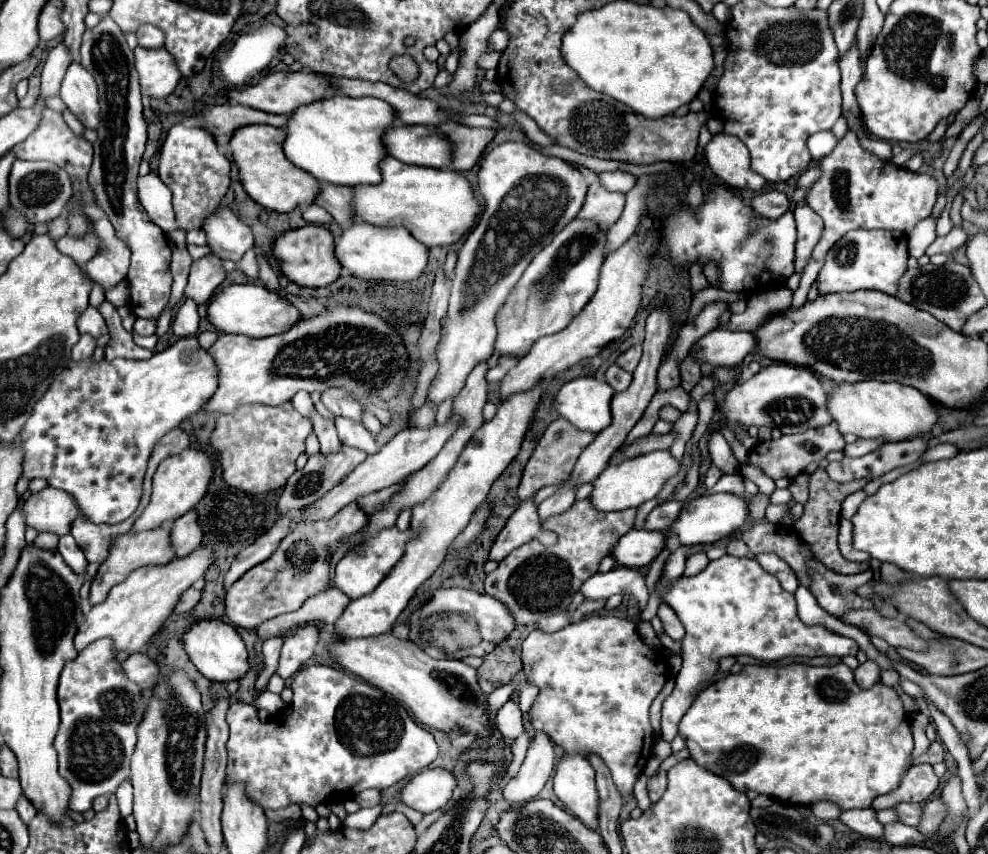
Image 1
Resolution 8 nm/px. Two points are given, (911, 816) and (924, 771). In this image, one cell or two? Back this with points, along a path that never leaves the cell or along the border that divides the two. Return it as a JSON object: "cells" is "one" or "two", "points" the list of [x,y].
{"cells":"two","points":[[892,808],[897,803],[900,802],[922,804]]}

